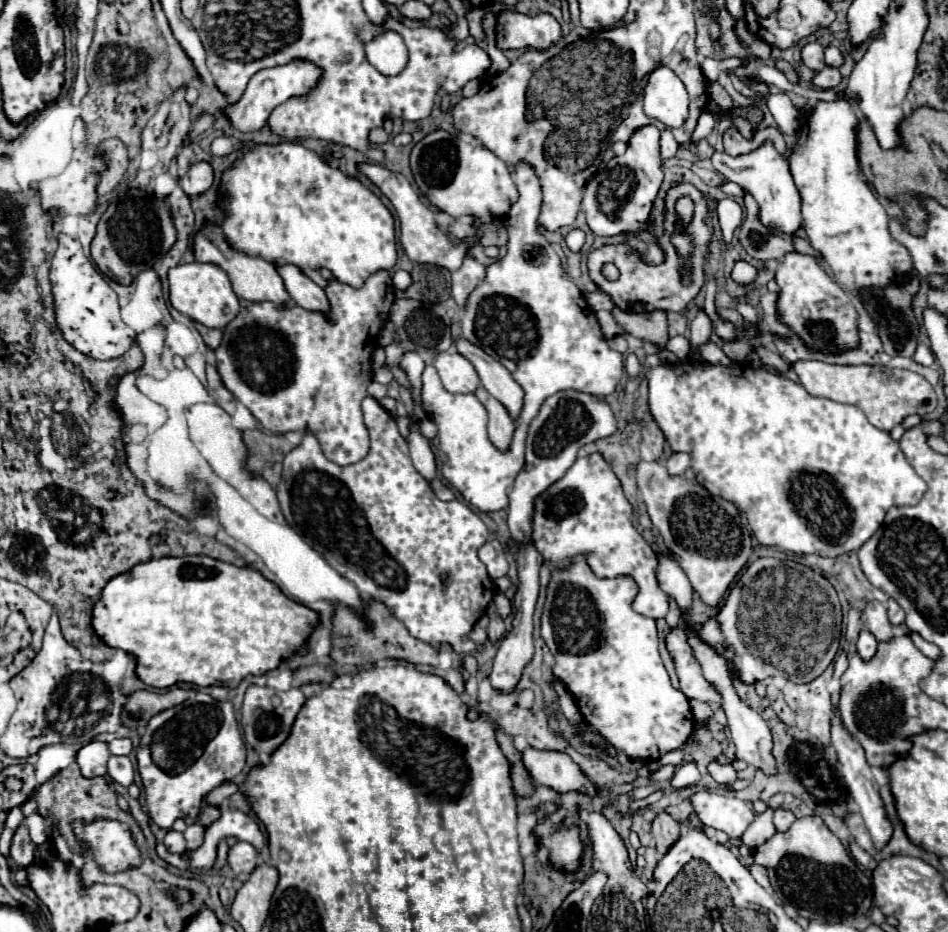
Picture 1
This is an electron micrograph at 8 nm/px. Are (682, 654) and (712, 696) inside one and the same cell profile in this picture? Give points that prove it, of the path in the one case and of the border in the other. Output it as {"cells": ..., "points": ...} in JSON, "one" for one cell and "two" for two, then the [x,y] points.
{"cells":"one","points":[[686,670]]}

